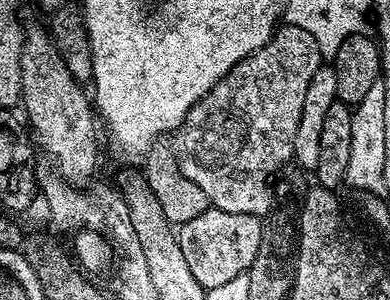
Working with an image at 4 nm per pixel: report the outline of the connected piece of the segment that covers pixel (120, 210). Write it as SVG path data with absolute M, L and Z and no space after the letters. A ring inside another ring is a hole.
M47 161L44 162L35 166L34 176L39 186L37 188L39 195L46 198L50 207L49 221L51 225L54 224L62 230L70 230L69 232L85 225L87 229L104 234L110 242L115 238L120 238L120 234L116 234L116 226L120 226L120 230L128 230L128 234L132 234L132 238L138 238L134 224L131 223L129 206L124 200L123 193L117 187L114 189L106 183L100 182L97 184L94 193L90 192L85 197L83 189L73 188L70 182L53 172Z

